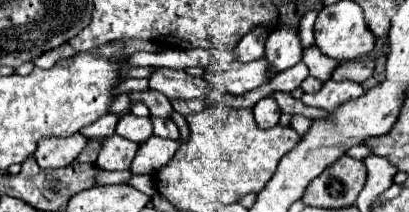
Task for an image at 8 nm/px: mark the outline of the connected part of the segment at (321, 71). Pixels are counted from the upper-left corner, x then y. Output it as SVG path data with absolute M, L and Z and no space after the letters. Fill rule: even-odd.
M310 45L310 47L304 49L302 61L308 65L310 75L316 77L316 79L320 79L320 81L328 81L330 75L332 75L332 71L338 65L338 61L334 61L330 57L326 57L324 53L320 53L320 49L316 45Z

